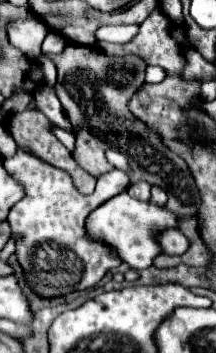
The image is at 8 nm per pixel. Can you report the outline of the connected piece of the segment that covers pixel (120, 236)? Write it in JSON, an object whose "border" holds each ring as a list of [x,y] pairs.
{"border":[[[126,191],[108,199],[100,207],[96,207],[90,213],[90,219],[86,219],[86,229],[88,233],[96,239],[102,241],[110,247],[118,249],[118,255],[122,257],[124,263],[128,263],[132,269],[146,269],[152,265],[152,259],[156,253],[162,253],[158,243],[154,241],[156,231],[166,229],[166,227],[176,227],[174,215],[166,207],[158,207],[154,203],[144,203],[134,197],[130,197]]]}

